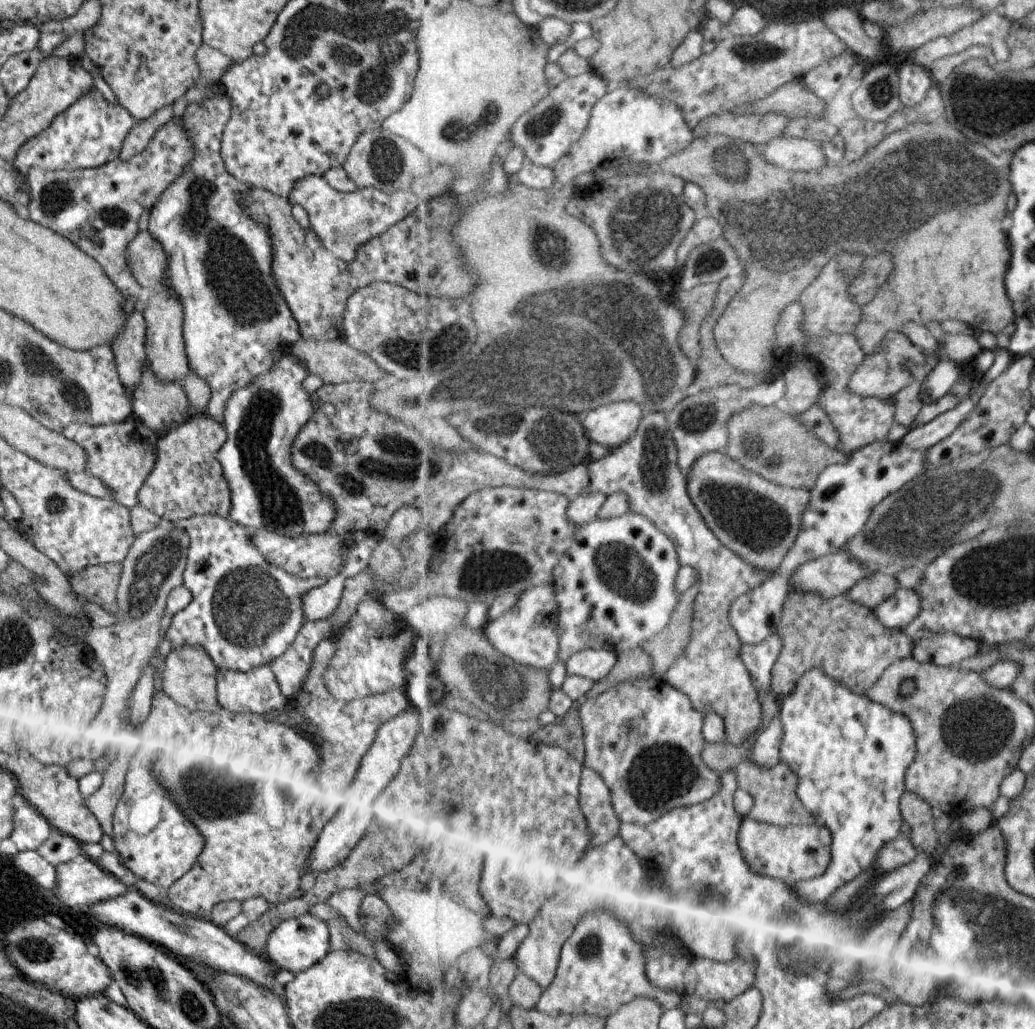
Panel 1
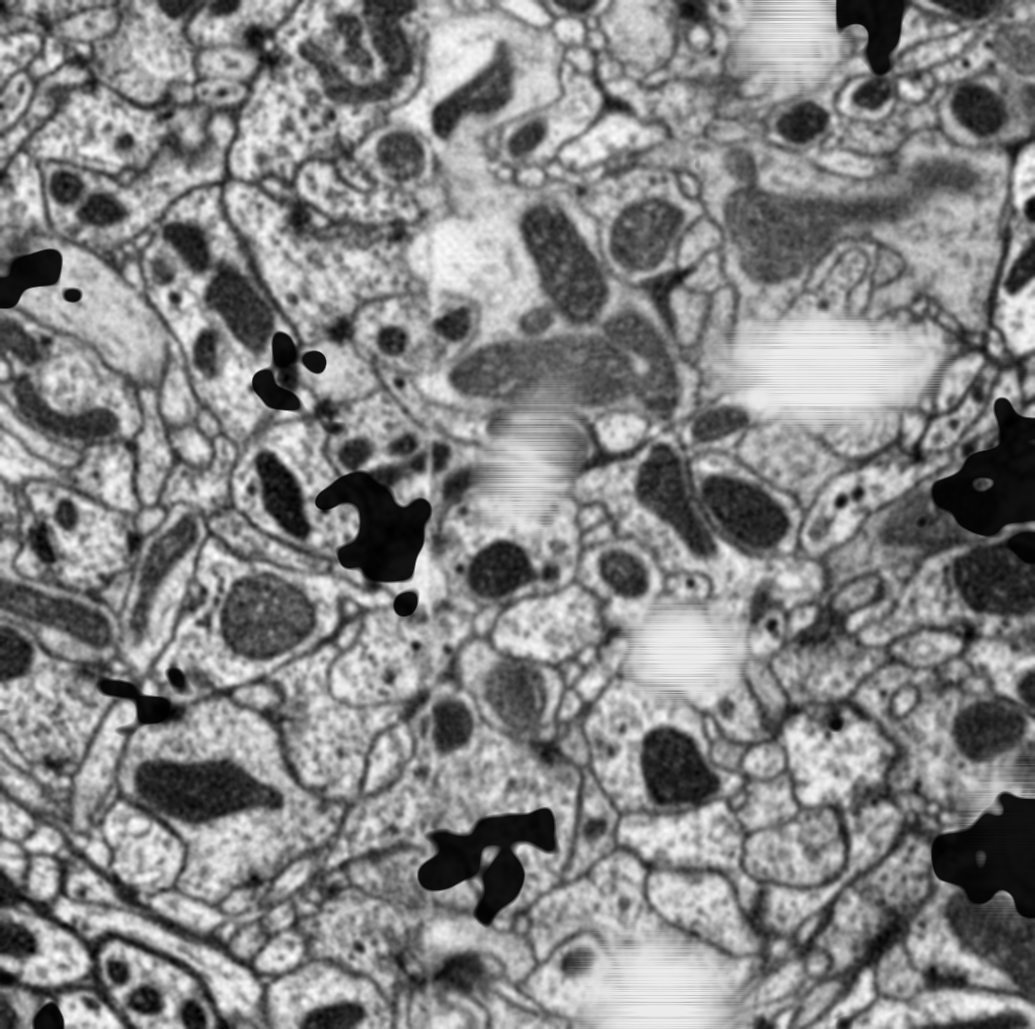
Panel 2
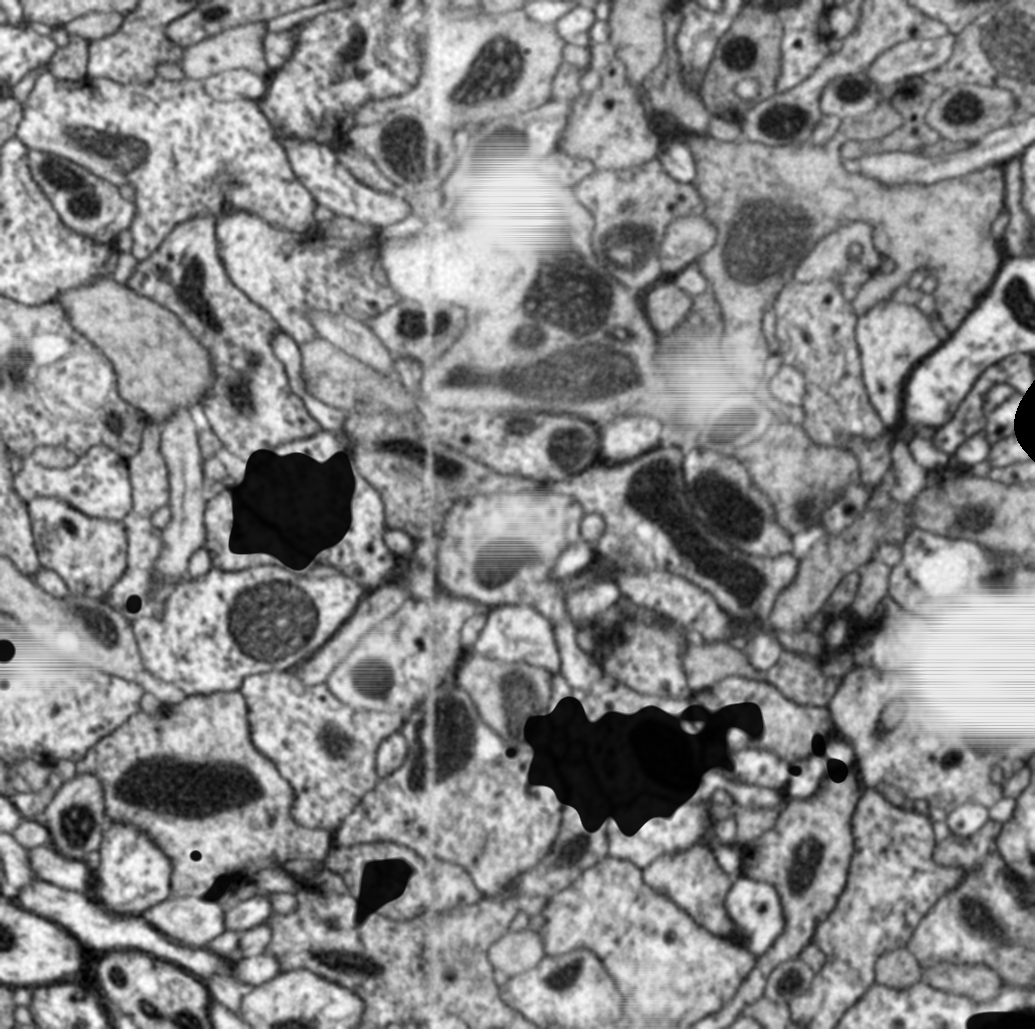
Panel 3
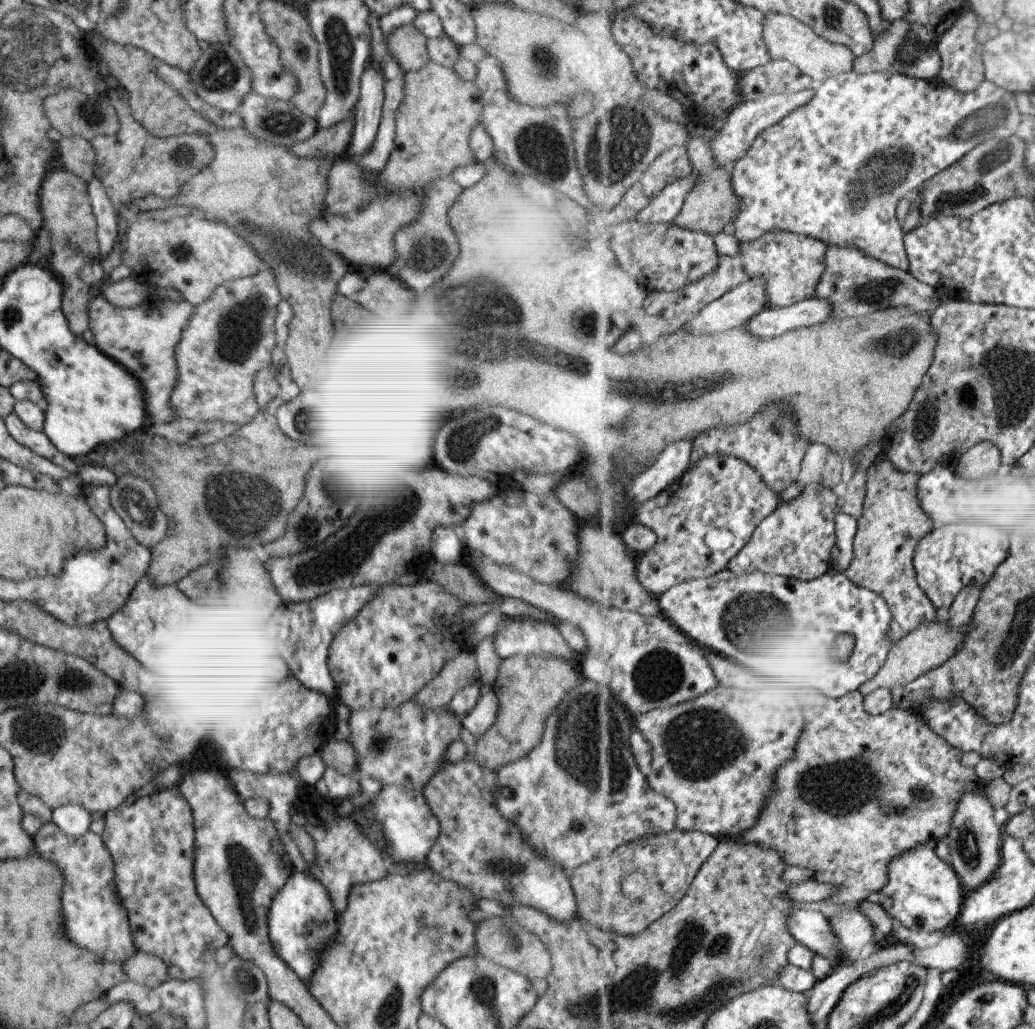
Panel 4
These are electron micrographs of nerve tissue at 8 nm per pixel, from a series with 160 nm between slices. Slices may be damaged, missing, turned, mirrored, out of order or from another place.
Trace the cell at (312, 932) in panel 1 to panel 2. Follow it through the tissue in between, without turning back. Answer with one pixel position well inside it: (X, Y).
(283, 952)

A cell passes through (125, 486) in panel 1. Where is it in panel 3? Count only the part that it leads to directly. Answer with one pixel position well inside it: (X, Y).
(99, 486)

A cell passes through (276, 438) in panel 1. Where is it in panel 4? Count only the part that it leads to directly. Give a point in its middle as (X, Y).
(704, 518)

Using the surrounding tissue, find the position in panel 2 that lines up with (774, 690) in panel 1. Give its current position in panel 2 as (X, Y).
(781, 692)

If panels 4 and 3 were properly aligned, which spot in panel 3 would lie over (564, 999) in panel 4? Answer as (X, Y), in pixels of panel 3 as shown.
(470, 999)

